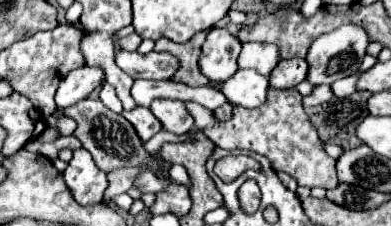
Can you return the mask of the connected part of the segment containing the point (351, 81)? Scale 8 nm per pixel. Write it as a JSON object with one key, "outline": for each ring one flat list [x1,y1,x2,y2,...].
{"outline":[[359,71,357,75,351,75,351,77,345,77,345,79,341,79,341,81,335,81,335,83,331,85,331,87,333,87,333,93,335,93,337,97,347,97,347,95,355,93,355,85,357,85,359,77,361,77,361,71]]}

